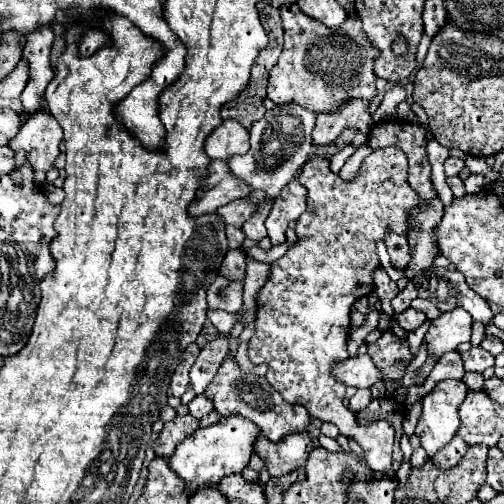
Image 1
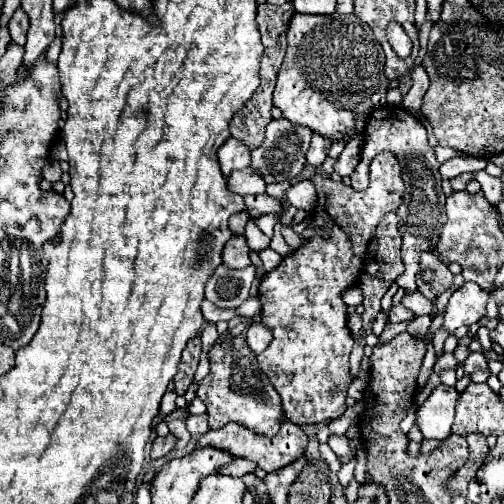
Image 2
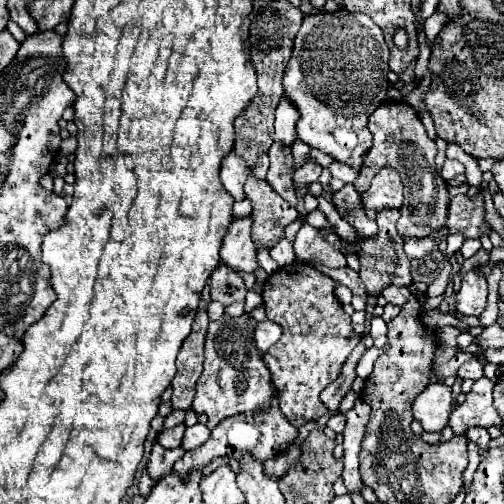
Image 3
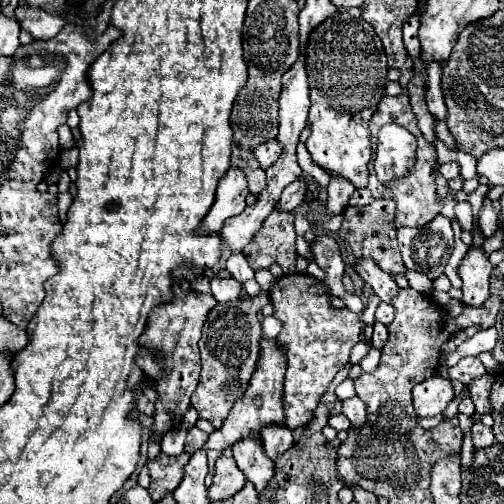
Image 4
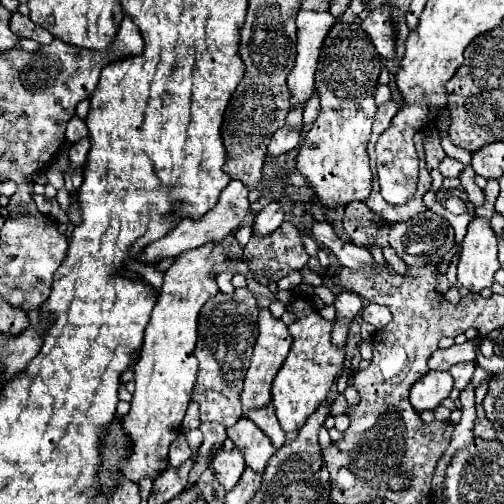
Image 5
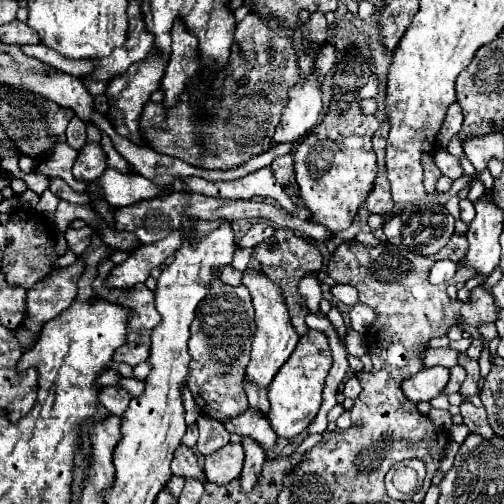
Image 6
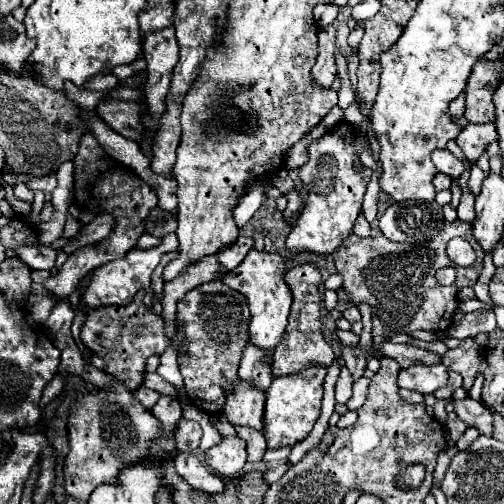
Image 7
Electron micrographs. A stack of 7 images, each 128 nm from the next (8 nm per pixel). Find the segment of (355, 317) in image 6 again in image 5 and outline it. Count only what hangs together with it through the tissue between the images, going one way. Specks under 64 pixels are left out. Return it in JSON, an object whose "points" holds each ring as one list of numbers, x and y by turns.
{"points":[[368,304,364,310,362,310,362,318,364,322,372,324,374,328,382,328,384,324,388,324,392,320,392,314,386,306,380,306,380,304]]}

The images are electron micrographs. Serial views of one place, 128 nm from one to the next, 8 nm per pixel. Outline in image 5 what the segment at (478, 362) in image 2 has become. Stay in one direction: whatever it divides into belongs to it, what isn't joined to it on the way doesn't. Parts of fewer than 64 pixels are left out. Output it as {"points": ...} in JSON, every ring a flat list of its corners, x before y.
{"points":[[464,362,464,364,456,364,450,368,450,374,454,378,454,388,462,390,466,388,466,384,472,380,474,374,474,362]]}

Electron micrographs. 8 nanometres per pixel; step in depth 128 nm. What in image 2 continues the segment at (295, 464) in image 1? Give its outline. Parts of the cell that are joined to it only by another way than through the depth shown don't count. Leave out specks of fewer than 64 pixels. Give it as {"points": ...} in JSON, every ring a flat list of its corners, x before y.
{"points":[[284,418,284,420,280,420,280,434,276,434,276,436,256,436,256,432,248,432,248,428,240,428,240,424,226,424,220,430,208,430,196,442,196,448,204,448,204,444,212,444,214,448,228,450,236,458,246,458,246,460,254,462,258,468,262,468,264,472,274,472,274,470,284,468,290,462,298,460,300,456,304,456,308,438,300,426,296,426]]}

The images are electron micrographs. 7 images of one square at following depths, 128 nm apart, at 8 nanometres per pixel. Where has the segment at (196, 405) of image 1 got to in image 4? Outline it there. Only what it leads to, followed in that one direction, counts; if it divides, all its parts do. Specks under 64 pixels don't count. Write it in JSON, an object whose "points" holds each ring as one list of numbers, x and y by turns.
{"points":[[190,428,188,430,188,438,186,438,186,452,196,452,196,450,200,450,204,444,206,444,206,440,208,440,208,434,206,432,202,432,200,428]]}

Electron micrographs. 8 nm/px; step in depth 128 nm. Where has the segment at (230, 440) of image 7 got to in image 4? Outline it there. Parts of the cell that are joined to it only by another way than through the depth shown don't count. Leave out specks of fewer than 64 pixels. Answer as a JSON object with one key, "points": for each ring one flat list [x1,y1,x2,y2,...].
{"points":[[220,456,216,460,216,474,214,474,214,484,208,490,210,502,226,500,234,496,242,486,246,484,246,476,240,472,236,462,232,458]]}

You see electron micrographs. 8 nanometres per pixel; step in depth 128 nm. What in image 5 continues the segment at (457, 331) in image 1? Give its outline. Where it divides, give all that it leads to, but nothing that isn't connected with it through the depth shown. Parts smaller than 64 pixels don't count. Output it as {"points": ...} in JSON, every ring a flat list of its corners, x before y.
{"points":[[476,216,462,240,462,254,458,260,458,282,470,292,490,288,494,274,500,268,496,234,486,218]]}

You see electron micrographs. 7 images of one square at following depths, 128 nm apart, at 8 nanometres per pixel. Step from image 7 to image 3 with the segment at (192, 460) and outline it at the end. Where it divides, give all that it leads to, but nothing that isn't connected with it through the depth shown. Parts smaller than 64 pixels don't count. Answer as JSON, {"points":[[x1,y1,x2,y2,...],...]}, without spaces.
{"points":[[184,424,174,426,174,428,168,428,168,430,162,430,160,436,158,436,158,444,162,444,164,448,178,448,180,442,182,442,184,430,186,430]]}

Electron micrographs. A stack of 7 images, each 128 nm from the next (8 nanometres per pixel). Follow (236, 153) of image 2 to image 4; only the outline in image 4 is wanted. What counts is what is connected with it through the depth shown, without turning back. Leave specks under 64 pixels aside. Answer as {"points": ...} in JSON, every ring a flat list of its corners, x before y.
{"points":[[230,168,216,192,216,202,212,204,206,218,200,222,200,236,208,234,220,234,224,220,238,216,246,208,246,194,248,194,248,182,240,168]]}

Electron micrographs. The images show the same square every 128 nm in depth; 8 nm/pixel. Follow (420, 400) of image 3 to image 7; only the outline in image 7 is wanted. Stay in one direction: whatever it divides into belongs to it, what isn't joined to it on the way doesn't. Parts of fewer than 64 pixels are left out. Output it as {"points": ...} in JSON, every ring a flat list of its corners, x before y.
{"points":[[412,364,412,368,400,370,398,374,398,386,416,390,420,394,432,394,438,388,446,386,448,382,448,370,444,364]]}

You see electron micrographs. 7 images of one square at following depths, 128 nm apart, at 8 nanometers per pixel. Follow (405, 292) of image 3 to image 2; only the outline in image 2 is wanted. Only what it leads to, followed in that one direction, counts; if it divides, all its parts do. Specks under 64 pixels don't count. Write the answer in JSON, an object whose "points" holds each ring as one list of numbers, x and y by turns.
{"points":[[418,290,412,292,412,294,406,294,406,296,402,298,402,304,404,304,406,308,410,308,416,316,422,316,422,314,430,314,430,312,432,312,432,302,430,302,428,298,424,298]]}

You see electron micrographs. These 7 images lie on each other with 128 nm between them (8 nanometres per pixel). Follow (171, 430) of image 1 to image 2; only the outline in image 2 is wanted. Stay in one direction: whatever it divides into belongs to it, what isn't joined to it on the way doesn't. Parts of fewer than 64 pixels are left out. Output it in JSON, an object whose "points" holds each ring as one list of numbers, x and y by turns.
{"points":[[168,434,166,438,156,438,152,444,152,460,160,460,164,456,168,456,176,446,176,438,172,434]]}

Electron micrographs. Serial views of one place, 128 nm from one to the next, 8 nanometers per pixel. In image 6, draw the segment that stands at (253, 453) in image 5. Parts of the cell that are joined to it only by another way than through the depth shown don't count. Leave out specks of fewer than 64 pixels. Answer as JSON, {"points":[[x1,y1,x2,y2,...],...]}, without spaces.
{"points":[[248,408,240,416,234,416,232,420,224,422,228,432,236,432,240,436,252,436,254,440,260,442,260,446,268,452,276,444,276,434,268,424,268,418,254,408]]}

